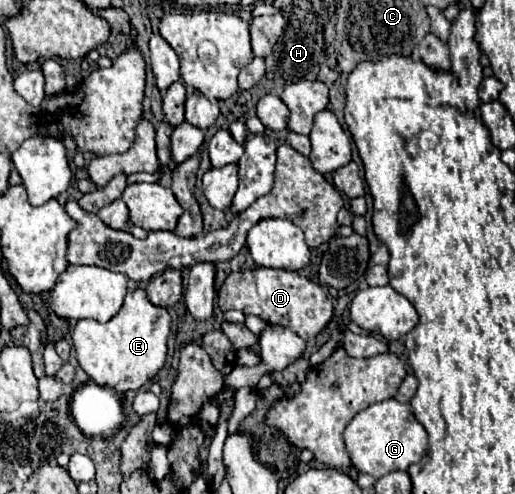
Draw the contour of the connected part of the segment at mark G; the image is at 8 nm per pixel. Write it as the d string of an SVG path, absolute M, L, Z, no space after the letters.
M395 398L361 410L345 428L343 438L353 466L373 478L381 478L393 470L407 470L427 450L425 428L417 422L409 404L401 404Z

